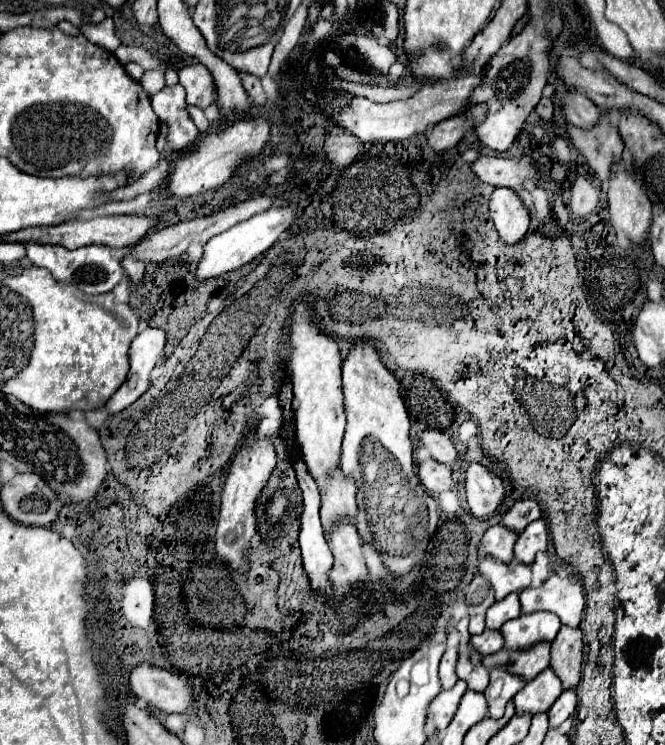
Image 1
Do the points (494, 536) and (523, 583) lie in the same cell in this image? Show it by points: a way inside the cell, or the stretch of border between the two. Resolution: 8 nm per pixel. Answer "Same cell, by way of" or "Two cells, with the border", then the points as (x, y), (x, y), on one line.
Two cells, with the border (483, 556), (486, 558), (496, 559), (496, 562), (501, 562), (504, 564), (509, 564), (511, 563), (511, 561), (514, 560)

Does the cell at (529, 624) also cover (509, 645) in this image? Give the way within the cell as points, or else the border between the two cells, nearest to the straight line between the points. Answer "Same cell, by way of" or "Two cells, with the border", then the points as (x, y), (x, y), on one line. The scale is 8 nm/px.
Same cell, by way of (533, 629), (520, 636)

